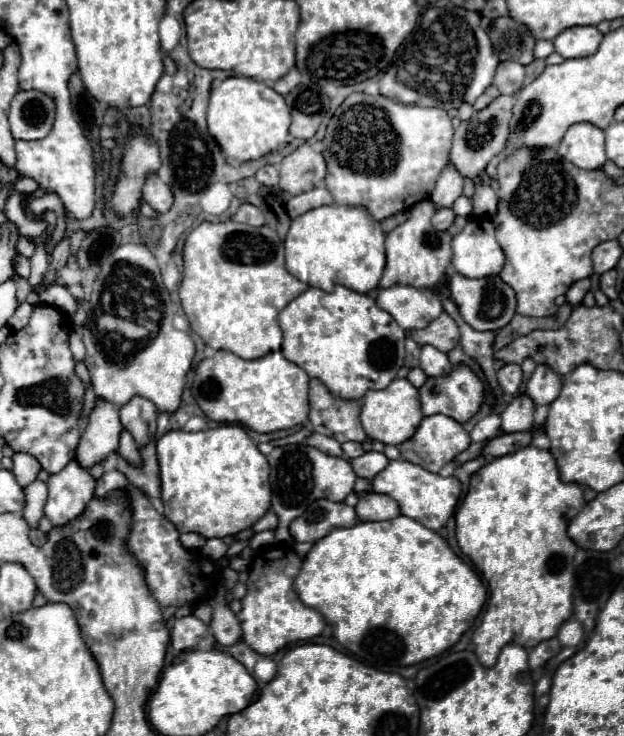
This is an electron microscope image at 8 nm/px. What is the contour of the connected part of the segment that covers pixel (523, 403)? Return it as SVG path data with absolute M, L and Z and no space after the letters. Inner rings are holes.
M525 394L513 398L513 402L501 414L501 430L505 434L529 432L533 428L533 412L535 404Z

